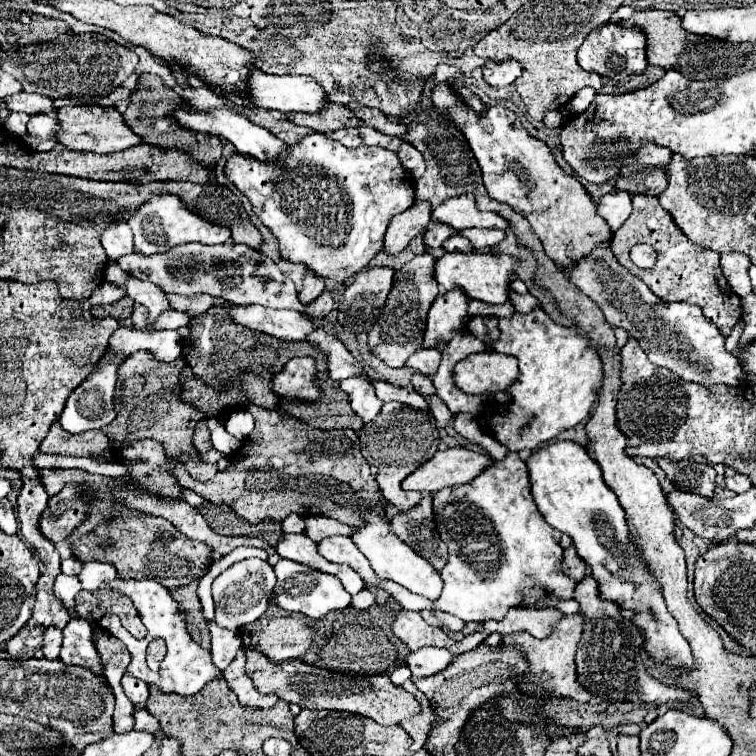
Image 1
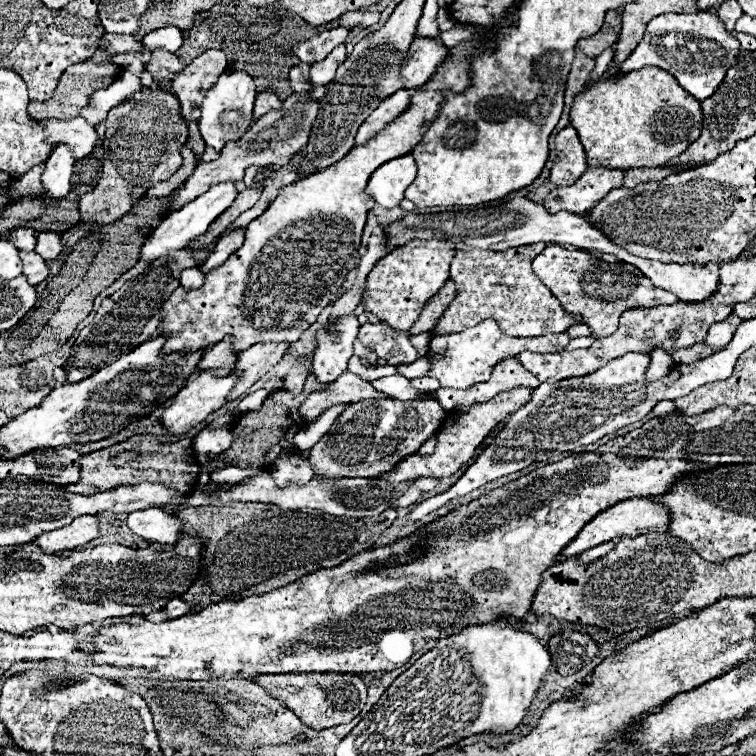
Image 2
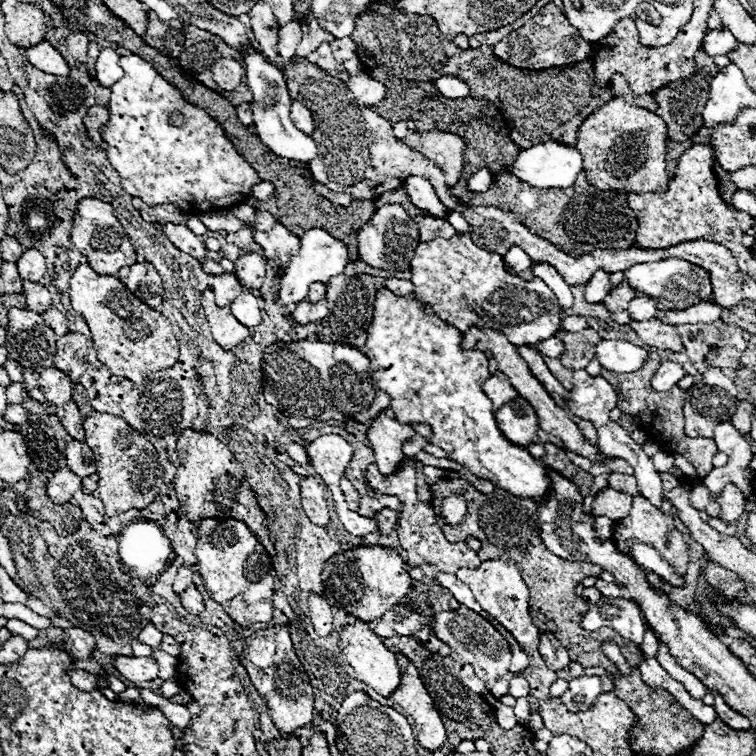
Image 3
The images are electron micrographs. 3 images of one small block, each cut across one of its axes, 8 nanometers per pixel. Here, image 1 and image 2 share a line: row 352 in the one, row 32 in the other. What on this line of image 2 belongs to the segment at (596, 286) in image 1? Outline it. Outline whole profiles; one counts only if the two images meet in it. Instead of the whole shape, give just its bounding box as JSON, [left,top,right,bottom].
[620,12,742,100]

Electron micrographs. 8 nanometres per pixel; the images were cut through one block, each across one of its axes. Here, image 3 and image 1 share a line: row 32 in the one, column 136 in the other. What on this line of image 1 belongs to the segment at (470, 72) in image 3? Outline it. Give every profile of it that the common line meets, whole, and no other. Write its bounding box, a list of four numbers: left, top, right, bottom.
[102,350,202,458]

